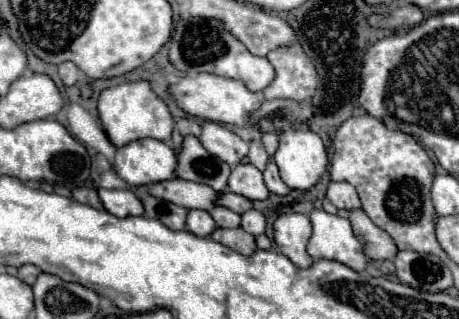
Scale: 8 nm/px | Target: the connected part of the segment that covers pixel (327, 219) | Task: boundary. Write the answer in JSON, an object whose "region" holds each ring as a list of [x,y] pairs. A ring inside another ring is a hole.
{"region":[[[313,209],[309,219],[313,235],[307,243],[307,253],[313,259],[333,259],[355,271],[365,271],[367,257],[361,251],[361,243],[357,243],[347,219],[323,209]]]}

